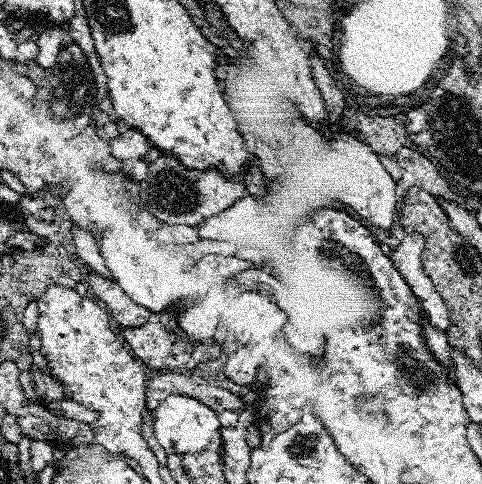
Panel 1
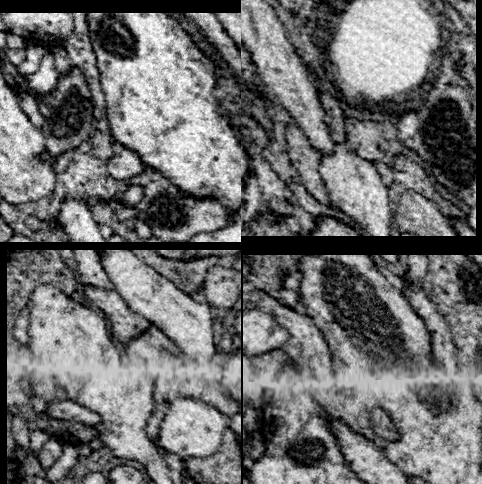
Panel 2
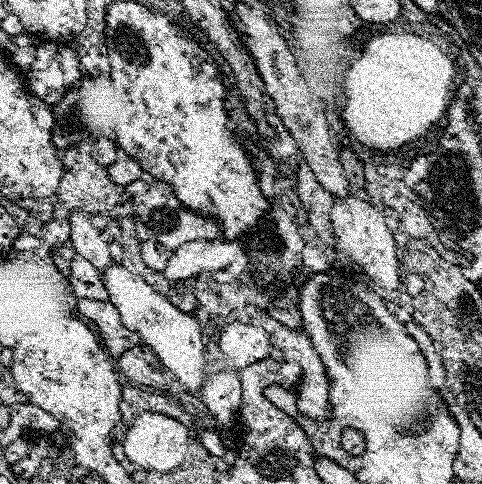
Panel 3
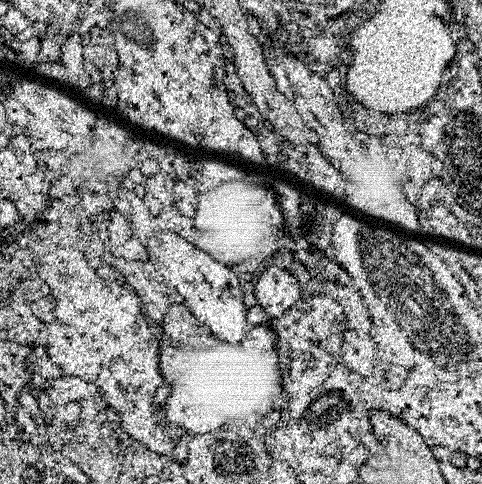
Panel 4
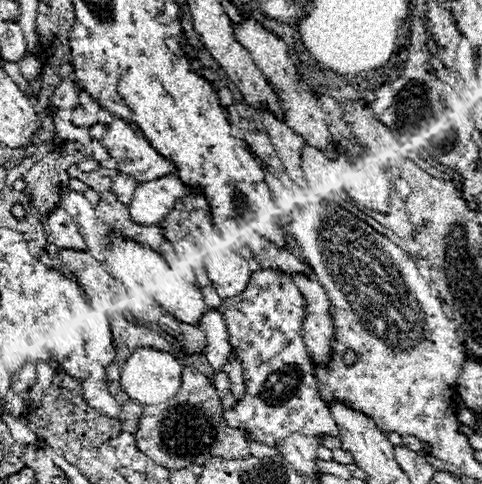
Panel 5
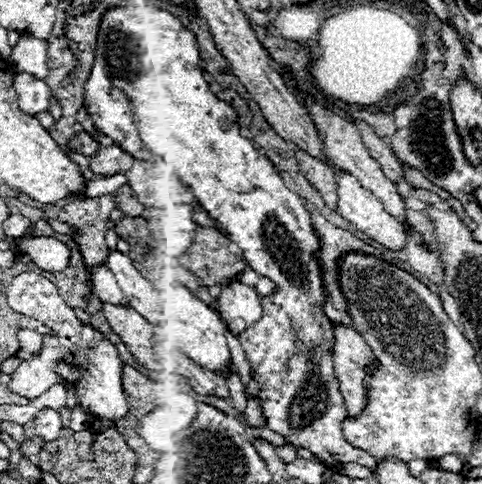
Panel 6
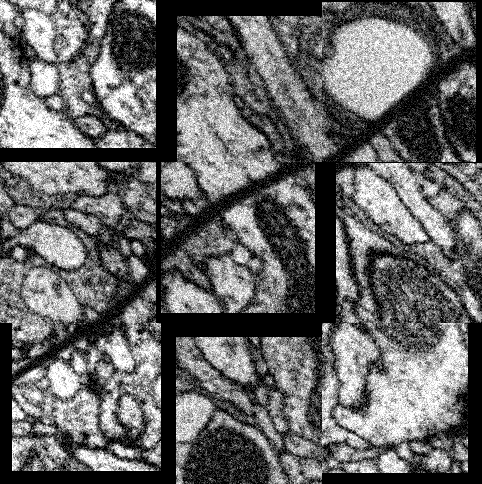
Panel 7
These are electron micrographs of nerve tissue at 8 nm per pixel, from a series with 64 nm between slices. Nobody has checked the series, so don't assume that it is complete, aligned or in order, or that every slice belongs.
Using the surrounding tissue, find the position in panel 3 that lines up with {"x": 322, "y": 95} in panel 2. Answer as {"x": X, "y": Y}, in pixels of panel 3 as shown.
{"x": 334, "y": 130}

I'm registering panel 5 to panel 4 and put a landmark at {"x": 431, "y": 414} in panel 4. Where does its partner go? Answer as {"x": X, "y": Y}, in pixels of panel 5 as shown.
{"x": 381, "y": 395}

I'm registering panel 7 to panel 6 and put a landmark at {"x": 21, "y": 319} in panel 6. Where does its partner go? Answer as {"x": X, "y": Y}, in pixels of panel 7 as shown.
{"x": 34, "y": 316}

